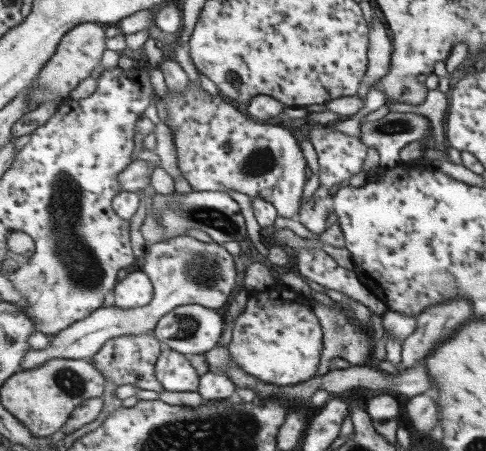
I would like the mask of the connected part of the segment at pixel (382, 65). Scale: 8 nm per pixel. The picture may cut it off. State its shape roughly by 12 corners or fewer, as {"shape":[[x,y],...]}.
{"shape":[[373,16],[370,27],[370,65],[358,94],[390,73],[394,43],[386,22]]}

